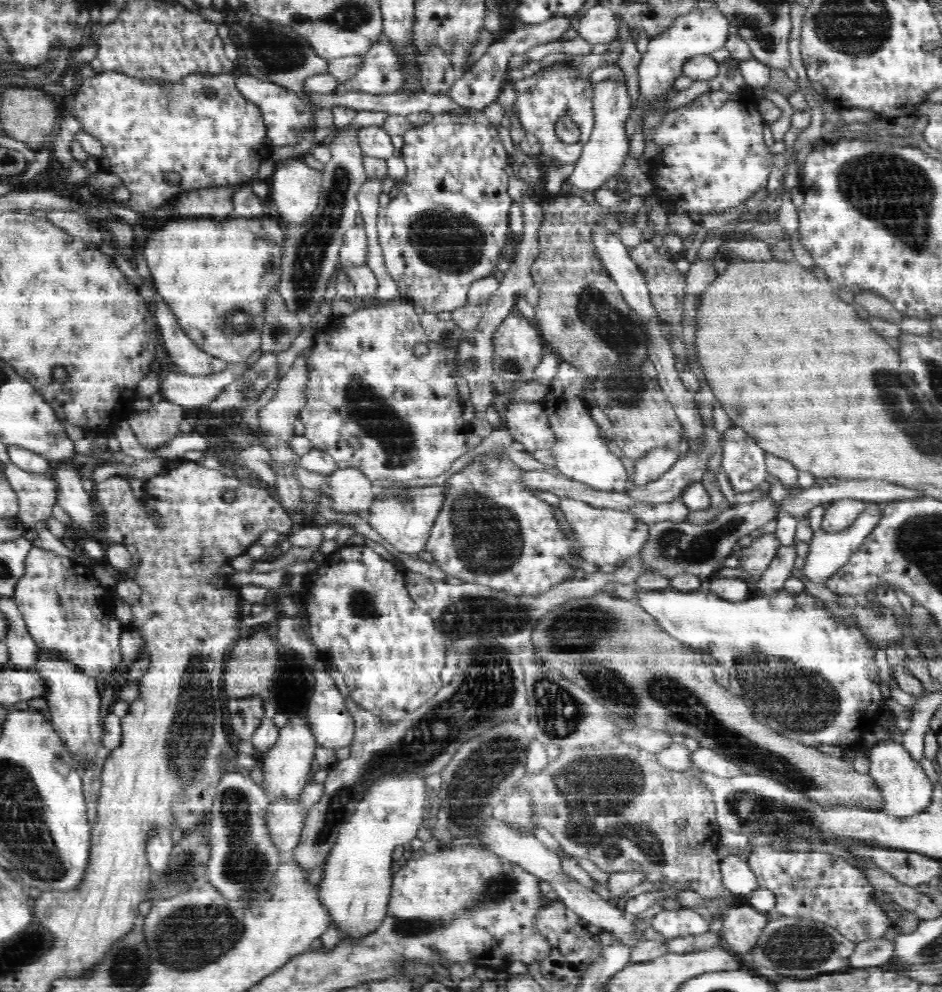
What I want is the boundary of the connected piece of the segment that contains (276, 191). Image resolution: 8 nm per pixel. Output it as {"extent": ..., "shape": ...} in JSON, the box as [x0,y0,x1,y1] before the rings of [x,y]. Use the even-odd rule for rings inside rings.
{"extent":[268,158,323,226],"shape":[[[294,158],[278,163],[272,180],[268,182],[270,186],[269,198],[272,198],[272,204],[277,209],[277,216],[281,218],[280,222],[297,226],[308,220],[317,210],[321,198],[323,175],[316,168],[316,164],[312,164],[308,158]]]}

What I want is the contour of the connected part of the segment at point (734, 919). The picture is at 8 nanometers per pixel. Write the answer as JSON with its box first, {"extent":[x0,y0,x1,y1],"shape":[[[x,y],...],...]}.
{"extent":[718,904,768,966],"shape":[[[742,904],[724,910],[718,928],[730,950],[736,952],[746,966],[752,966],[750,949],[756,946],[768,921],[767,913],[758,912],[754,907]]]}

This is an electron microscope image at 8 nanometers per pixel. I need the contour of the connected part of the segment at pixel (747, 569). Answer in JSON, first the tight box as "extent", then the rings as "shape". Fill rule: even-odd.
{"extent":[737,533,780,590],"shape":[[[774,533],[764,534],[754,539],[747,548],[740,548],[737,566],[745,572],[746,583],[754,590],[760,581],[762,572],[776,556],[780,543]]]}

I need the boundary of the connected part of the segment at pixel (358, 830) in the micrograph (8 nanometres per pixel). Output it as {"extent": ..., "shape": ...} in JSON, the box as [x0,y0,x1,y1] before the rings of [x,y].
{"extent":[316,774,427,942],"shape":[[[412,774],[386,775],[378,779],[360,799],[354,814],[340,827],[335,844],[327,854],[324,878],[317,885],[316,894],[322,906],[326,907],[331,924],[342,929],[343,940],[354,942],[364,938],[384,920],[393,883],[392,852],[400,844],[408,847],[411,840],[414,840],[418,828],[422,828],[424,824],[427,796],[424,779],[425,777]]]}

